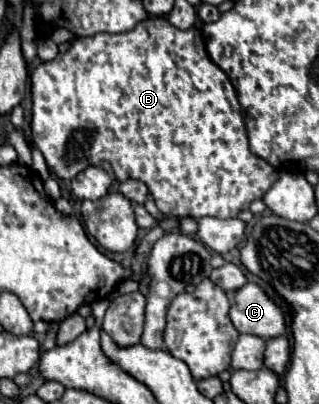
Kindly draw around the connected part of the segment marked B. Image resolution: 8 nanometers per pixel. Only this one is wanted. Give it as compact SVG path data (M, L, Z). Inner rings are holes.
M149 17L127 33L79 37L67 53L33 69L31 95L31 139L59 179L71 181L89 163L109 161L119 181L143 181L167 217L237 217L279 179L273 165L249 151L237 93L225 71L209 59L203 35L195 27L177 31L165 17Z

